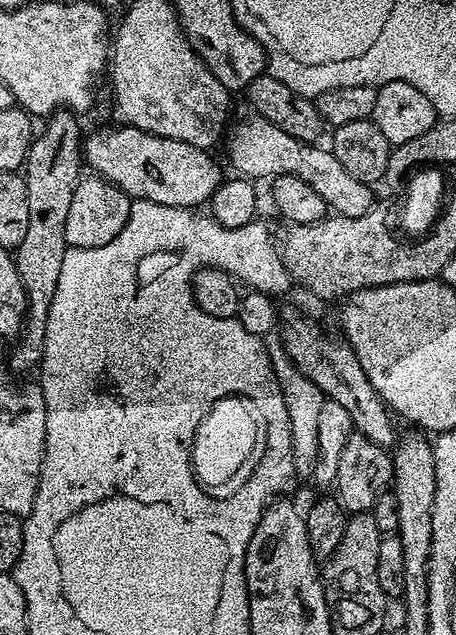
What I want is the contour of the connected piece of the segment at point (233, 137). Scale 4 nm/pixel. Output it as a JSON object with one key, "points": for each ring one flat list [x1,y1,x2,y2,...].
{"points":[[241,105,233,110,224,136,228,141,228,159,237,174,252,181,281,177,282,174,294,175,309,183,326,200,329,210,339,217,360,218,375,206,373,186,355,179,329,148,296,140,264,116,258,115,251,105]]}

